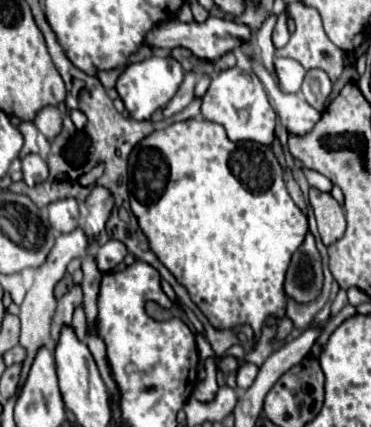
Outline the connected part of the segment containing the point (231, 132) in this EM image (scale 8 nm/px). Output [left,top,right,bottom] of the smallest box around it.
[202,66,276,146]

